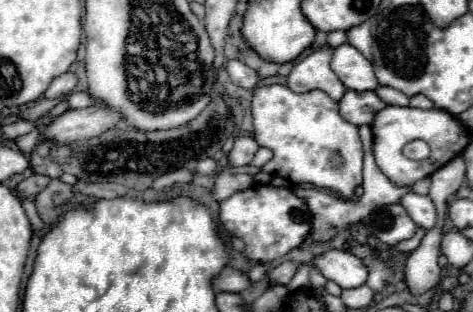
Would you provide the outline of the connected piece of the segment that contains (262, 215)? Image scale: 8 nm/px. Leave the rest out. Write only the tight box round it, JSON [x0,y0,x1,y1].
[219,184,311,264]

